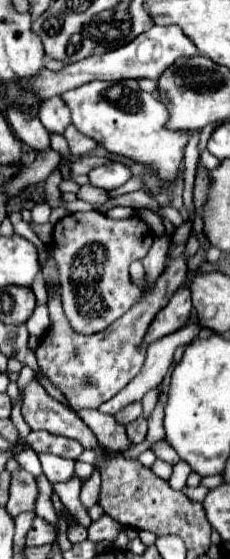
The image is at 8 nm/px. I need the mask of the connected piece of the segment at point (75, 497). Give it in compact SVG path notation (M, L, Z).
M72 477L68 483L56 483L52 485L54 491L60 495L62 503L68 507L68 511L76 517L76 521L84 527L90 525L90 515L88 515L88 509L80 503L80 481L76 477Z

